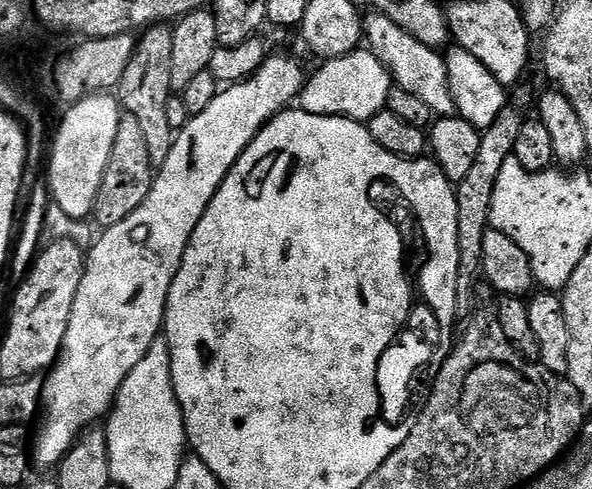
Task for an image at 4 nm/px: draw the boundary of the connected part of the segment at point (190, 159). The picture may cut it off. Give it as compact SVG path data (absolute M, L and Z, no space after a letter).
M270 54L253 76L240 84L223 87L203 112L190 116L186 125L176 132L172 151L168 153L168 158L164 158L160 171L155 175L148 198L144 198L142 205L132 210L124 222L116 222L116 226L105 229L102 237L88 248L85 253L86 269L76 290L76 302L72 306L72 318L68 322L62 353L53 368L49 369L42 386L42 425L38 428L38 437L32 440L32 460L37 467L39 464L46 468L50 464L50 436L58 447L58 456L63 458L70 453L78 437L97 425L114 407L114 397L120 386L124 386L124 376L132 374L136 362L148 354L152 342L159 339L163 331L168 290L180 270L184 250L200 218L204 218L204 210L258 131L277 112L291 107L299 99L303 83L304 71L292 57Z

